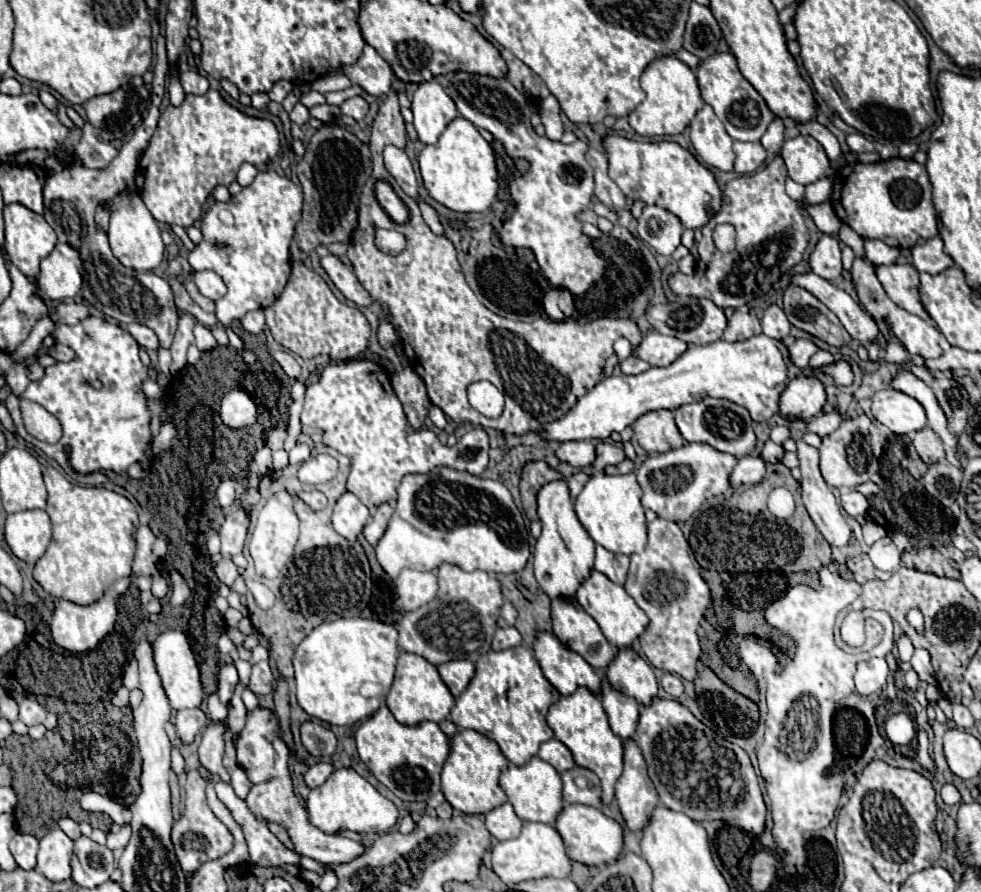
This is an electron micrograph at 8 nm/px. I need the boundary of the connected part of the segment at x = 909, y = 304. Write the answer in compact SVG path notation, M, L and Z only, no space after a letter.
M908 263L876 265L876 275L878 275L878 281L882 283L886 295L890 295L890 299L898 307L902 307L922 319L928 319L928 313L922 307L920 297L918 297L918 285L920 285L918 271L912 265L908 265Z

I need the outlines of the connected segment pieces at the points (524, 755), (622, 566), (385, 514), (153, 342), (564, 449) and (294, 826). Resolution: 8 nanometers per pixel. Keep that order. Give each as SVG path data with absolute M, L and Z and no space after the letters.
M520 645L504 651L488 651L476 661L476 675L468 689L456 697L450 721L460 729L474 729L496 741L514 765L526 765L538 753L540 743L554 737L554 731L546 725L546 713L558 699L560 693L542 675L532 649Z
M596 545L594 569L604 573L610 581L614 581L618 585L624 585L626 573L628 573L628 563L630 563L628 555L612 553L612 551L606 551L602 545Z
M382 503L382 505L376 507L372 519L366 523L366 527L364 527L362 533L364 533L366 541L368 541L372 547L374 547L374 545L380 541L380 537L384 535L386 525L388 525L388 519L392 517L392 513L394 513L394 509L392 509L388 503Z
M130 323L130 325L128 325L128 331L130 331L130 335L132 335L144 349L148 349L148 351L150 351L150 349L158 351L158 349L160 349L158 337L154 335L152 329L148 329L148 327L140 325L140 323Z
M590 441L560 443L554 453L562 463L568 463L578 469L588 469L592 467L592 461L594 461L594 445Z
M262 707L248 711L246 727L242 729L236 741L236 757L238 763L246 769L248 779L252 781L252 789L246 799L248 809L254 813L258 821L276 821L278 825L282 825L292 837L298 853L308 855L314 861L332 865L332 863L348 863L366 851L366 847L360 841L338 837L338 835L326 835L324 831L318 831L308 823L306 811L298 805L292 791L292 779L288 771L290 751L282 739L278 721L276 717L272 717L270 711Z

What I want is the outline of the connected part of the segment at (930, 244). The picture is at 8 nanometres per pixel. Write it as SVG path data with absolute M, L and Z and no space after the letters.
M932 237L924 245L916 245L912 249L912 259L914 259L914 267L918 271L930 273L930 275L942 273L944 269L954 265L952 257L944 253L944 245L942 245L940 237Z

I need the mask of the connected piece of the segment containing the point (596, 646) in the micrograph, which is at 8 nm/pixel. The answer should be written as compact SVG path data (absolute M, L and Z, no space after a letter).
M568 597L552 599L552 633L578 655L582 655L598 671L614 659L616 649L602 635L598 623L580 607L578 601Z

